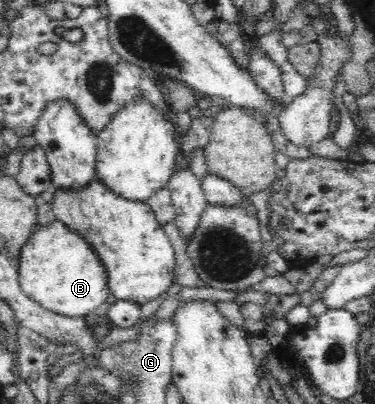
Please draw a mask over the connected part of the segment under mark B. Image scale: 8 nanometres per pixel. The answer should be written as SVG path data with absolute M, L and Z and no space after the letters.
M58 219L44 226L36 227L26 244L22 246L18 281L20 282L22 293L38 303L41 308L62 314L67 318L86 317L100 305L106 303L111 294L110 289L108 289L106 267L102 265L98 255L94 253L94 248L82 236L76 234L74 230L70 230L68 226Z

